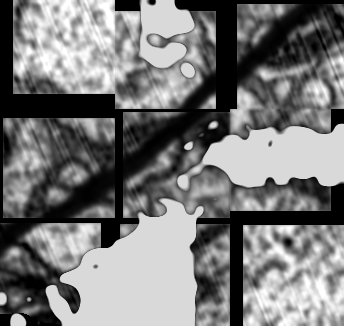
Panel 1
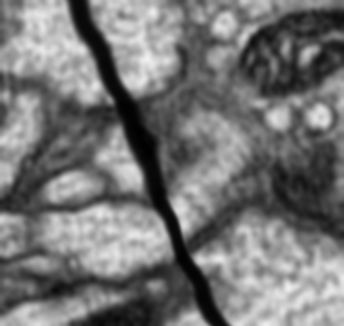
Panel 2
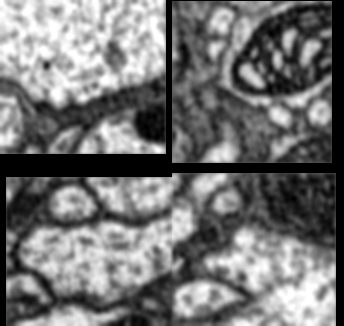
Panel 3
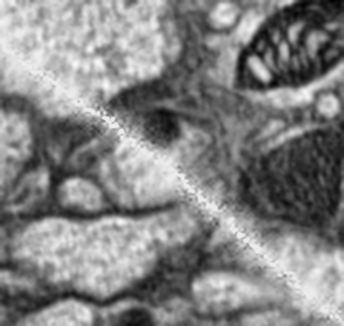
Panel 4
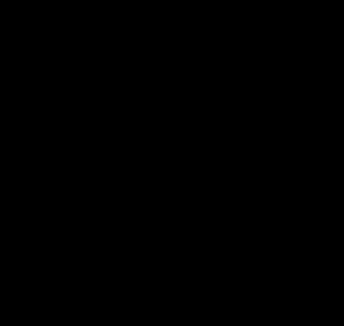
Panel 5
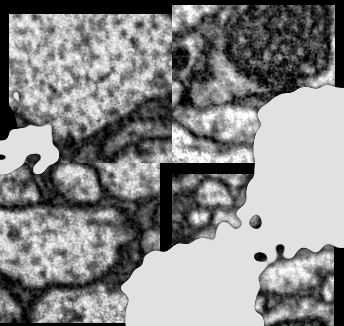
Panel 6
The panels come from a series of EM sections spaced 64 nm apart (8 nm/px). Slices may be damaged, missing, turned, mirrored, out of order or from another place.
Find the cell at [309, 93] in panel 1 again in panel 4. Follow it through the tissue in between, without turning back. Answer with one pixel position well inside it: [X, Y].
[329, 107]

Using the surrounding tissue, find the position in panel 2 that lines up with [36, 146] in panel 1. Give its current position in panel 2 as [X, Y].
[32, 117]

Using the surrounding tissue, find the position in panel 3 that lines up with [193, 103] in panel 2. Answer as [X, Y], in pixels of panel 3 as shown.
[205, 94]

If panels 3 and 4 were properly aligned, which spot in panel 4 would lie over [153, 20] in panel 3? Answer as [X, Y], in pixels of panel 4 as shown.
[153, 23]

